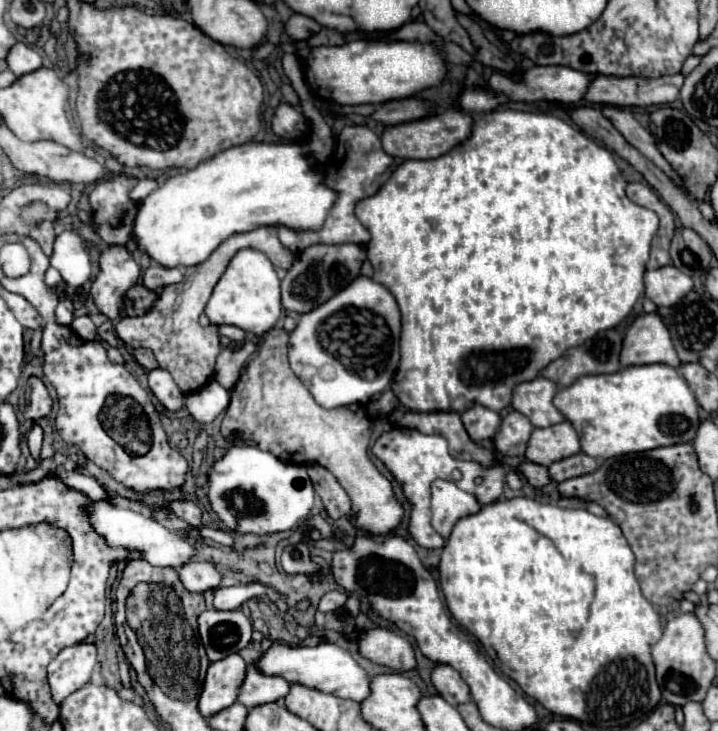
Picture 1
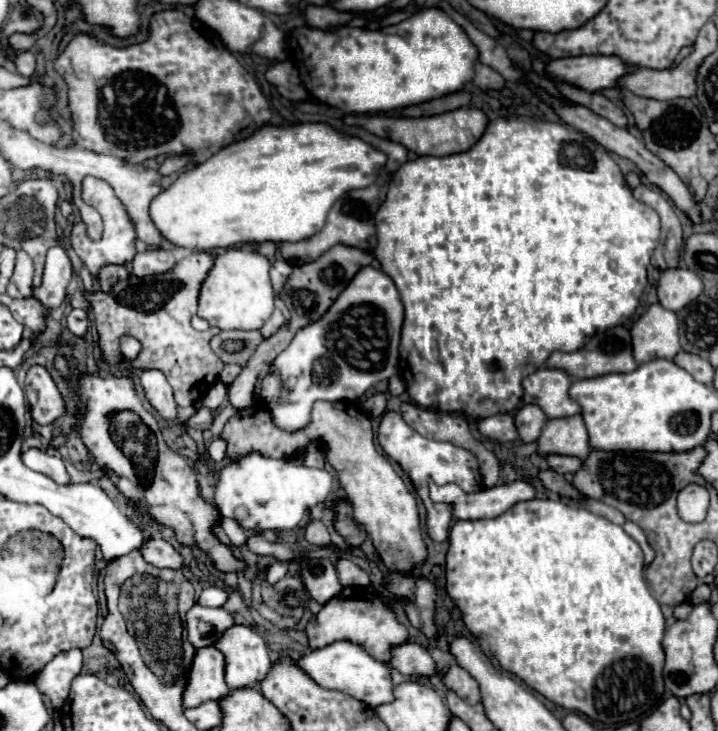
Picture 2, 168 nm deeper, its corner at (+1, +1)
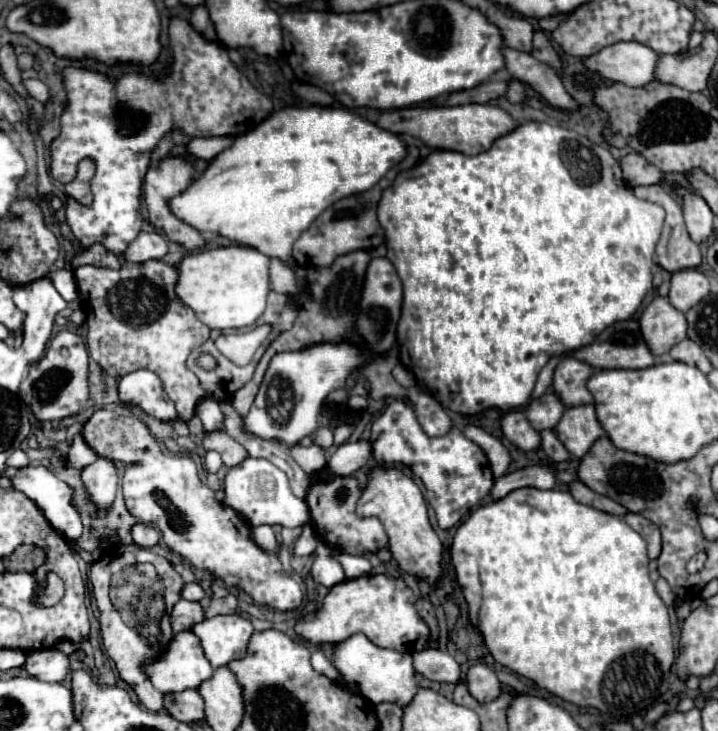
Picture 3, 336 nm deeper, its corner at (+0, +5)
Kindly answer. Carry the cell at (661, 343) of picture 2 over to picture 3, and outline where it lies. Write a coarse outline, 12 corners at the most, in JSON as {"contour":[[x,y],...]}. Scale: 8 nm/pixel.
{"contour":[[667,297],[639,317],[649,349],[663,357],[687,337],[687,321]]}

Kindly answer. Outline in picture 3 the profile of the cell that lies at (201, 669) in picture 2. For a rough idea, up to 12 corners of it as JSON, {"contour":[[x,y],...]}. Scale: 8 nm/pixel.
{"contour":[[191,631],[141,669],[161,693],[197,689],[213,675]]}

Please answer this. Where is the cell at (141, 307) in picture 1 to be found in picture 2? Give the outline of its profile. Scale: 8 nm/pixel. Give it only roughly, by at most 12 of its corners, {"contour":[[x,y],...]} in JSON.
{"contour":[[108,265],[100,271],[98,283],[108,293],[116,281],[128,281],[124,265]]}

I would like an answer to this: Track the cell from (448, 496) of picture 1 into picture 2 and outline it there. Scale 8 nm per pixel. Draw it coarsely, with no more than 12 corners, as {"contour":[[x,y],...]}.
{"contour":[[430,481],[430,499],[452,505],[452,521],[498,517],[534,499],[524,481],[464,493]]}

